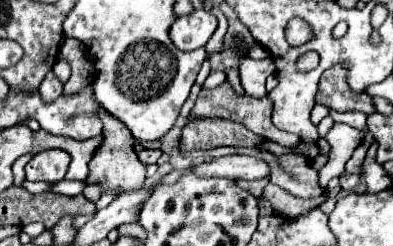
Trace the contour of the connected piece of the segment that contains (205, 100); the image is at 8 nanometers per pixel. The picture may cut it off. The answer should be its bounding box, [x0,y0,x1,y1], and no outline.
[189,83,301,147]

